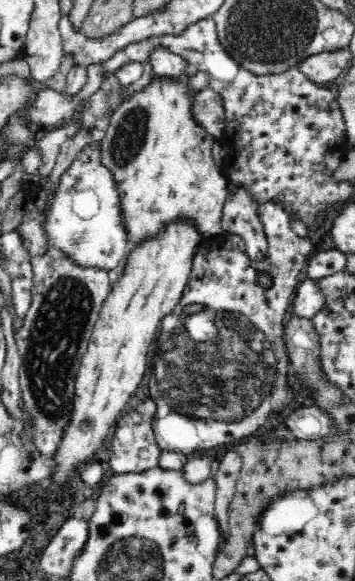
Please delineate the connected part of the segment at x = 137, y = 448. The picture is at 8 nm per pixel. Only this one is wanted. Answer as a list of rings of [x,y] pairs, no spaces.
[[[130,406],[115,424],[110,468],[116,475],[144,472],[160,465],[161,450],[152,421]]]

